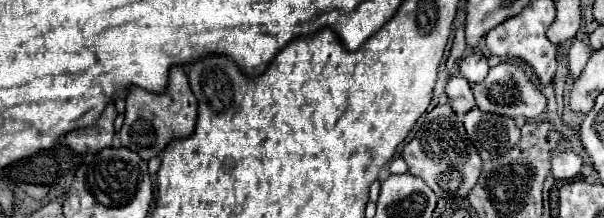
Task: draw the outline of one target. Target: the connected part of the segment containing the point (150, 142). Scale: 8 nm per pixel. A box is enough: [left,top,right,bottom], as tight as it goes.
[120,66,198,160]

